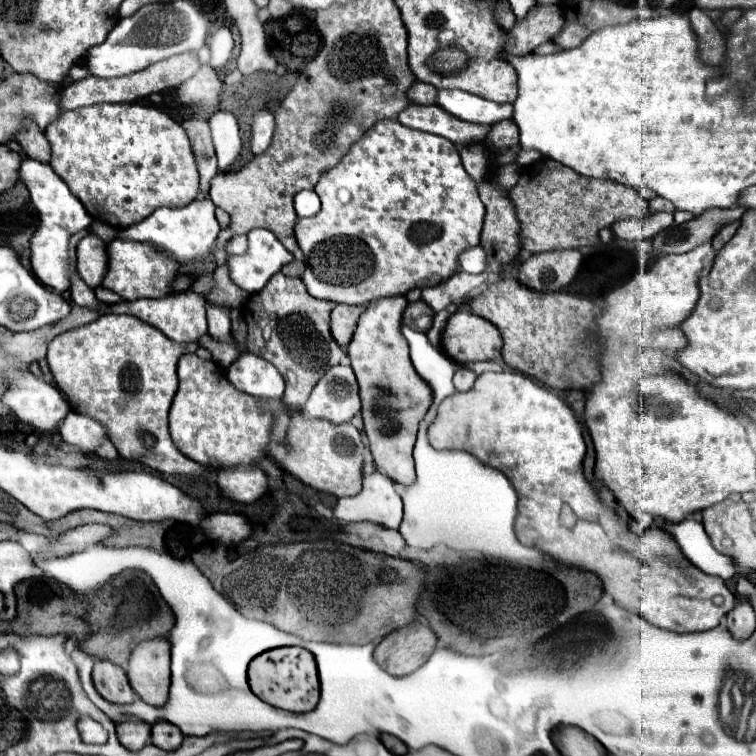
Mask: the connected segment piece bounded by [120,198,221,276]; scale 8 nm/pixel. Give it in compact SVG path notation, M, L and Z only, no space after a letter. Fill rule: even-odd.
M210 198L192 200L182 208L156 208L148 218L132 224L120 232L120 238L150 242L160 250L166 250L182 266L196 266L196 274L204 274L214 268L212 250L221 227L215 217L215 205Z

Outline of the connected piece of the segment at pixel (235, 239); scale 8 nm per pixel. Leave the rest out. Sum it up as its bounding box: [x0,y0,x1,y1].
[226,236,248,256]

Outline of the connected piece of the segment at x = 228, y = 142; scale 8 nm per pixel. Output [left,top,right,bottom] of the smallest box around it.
[208,110,242,172]

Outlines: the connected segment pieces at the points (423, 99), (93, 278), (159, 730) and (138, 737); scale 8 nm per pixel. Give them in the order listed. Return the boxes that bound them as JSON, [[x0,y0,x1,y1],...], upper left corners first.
[[408,82,438,104],[76,234,108,288],[152,722,182,750],[116,722,150,752]]

